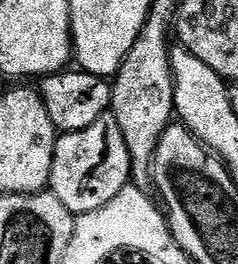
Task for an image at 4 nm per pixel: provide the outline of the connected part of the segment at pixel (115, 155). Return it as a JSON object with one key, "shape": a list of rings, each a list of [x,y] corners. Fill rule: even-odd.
{"shape":[[[106,114],[91,122],[87,130],[58,135],[57,144],[53,147],[48,187],[74,217],[79,217],[91,210],[99,210],[99,206],[107,206],[107,202],[111,202],[111,198],[115,198],[115,194],[122,192],[130,183],[132,170],[131,154],[127,150],[127,142],[123,142],[123,130],[119,130],[119,122],[112,114]]]}

